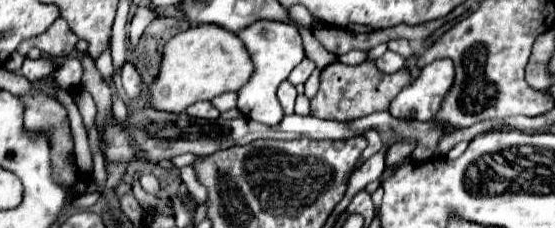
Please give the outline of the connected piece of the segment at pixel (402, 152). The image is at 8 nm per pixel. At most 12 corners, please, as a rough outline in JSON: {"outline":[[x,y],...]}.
{"outline":[[400,141],[388,147],[386,167],[398,165],[414,149],[414,143]]}

